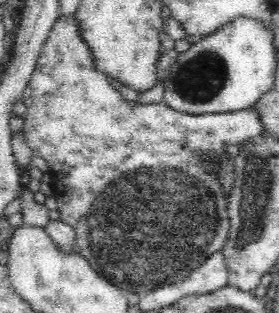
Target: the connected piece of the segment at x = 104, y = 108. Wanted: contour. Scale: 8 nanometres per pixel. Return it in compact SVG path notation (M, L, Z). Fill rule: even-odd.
M74 16L59 17L55 22L55 26L52 27L47 40L43 44L43 48L41 48L35 70L32 71L31 80L24 88L23 101L27 105L27 114L22 128L25 143L31 148L34 156L44 158L50 170L55 170L55 174L61 176L59 180L63 184L79 184L81 186L81 188L53 187L52 190L47 190L56 200L57 212L59 213L58 220L73 228L76 232L76 253L81 254L88 262L88 265L97 274L105 278L107 282L117 286L119 290L123 290L127 294L138 294L142 297L147 293L151 293L152 290L157 290L157 288L183 282L193 270L197 270L207 258L211 258L211 254L222 250L230 227L228 192L234 183L234 165L231 162L232 156L229 155L227 148L229 146L242 146L262 133L262 122L259 120L254 108L225 112L225 114L191 115L173 110L163 101L143 106L125 104L125 101L121 100L119 92L115 92L107 84L106 74L101 74L93 68L93 59L91 58L89 47L82 41L81 34L78 33L78 25L74 21Z

